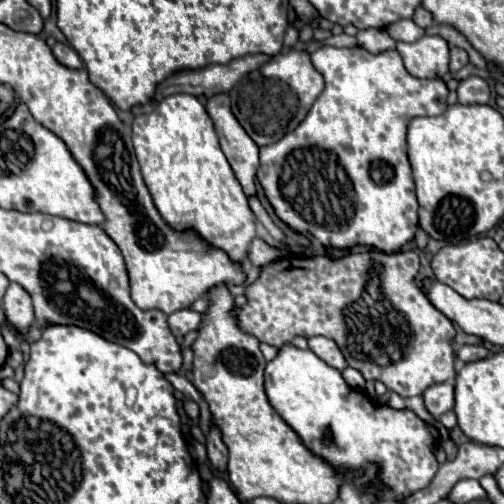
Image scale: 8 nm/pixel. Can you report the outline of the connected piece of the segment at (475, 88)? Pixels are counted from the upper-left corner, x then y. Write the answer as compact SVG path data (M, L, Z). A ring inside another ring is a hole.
M469 76L461 80L457 88L457 96L461 104L487 104L489 102L489 86L479 76Z

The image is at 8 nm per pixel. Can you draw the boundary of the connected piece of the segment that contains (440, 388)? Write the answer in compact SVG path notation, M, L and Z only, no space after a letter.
M449 382L433 384L423 392L425 404L433 416L441 416L443 412L451 410L455 406L455 388Z

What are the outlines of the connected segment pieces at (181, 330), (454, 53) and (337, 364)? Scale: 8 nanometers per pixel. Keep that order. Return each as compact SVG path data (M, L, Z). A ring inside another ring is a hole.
M177 310L177 312L169 314L169 318L167 318L169 330L173 332L175 338L183 338L191 330L195 330L199 320L201 320L201 314L199 312L191 312L191 310Z
M451 48L451 74L459 72L465 64L469 64L469 56L463 48Z
M315 336L315 338L309 340L309 348L311 348L321 360L325 360L329 366L333 366L333 368L337 368L337 370L345 370L345 368L347 368L347 362L345 362L343 354L341 354L339 346L337 346L333 340L323 338L323 336Z

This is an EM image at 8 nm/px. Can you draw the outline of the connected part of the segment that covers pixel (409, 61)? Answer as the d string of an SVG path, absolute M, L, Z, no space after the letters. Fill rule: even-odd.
M423 36L411 44L399 42L397 52L415 78L443 78L449 74L449 46L441 36Z

